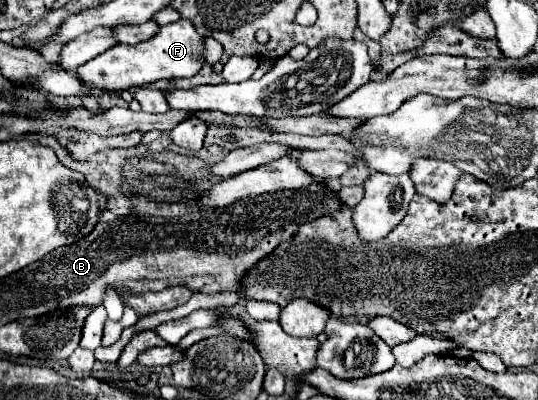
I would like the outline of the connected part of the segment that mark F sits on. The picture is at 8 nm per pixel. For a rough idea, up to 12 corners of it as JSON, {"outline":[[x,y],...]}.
{"outline":[[189,19],[137,45],[113,45],[75,73],[121,93],[193,77],[203,39]]}

